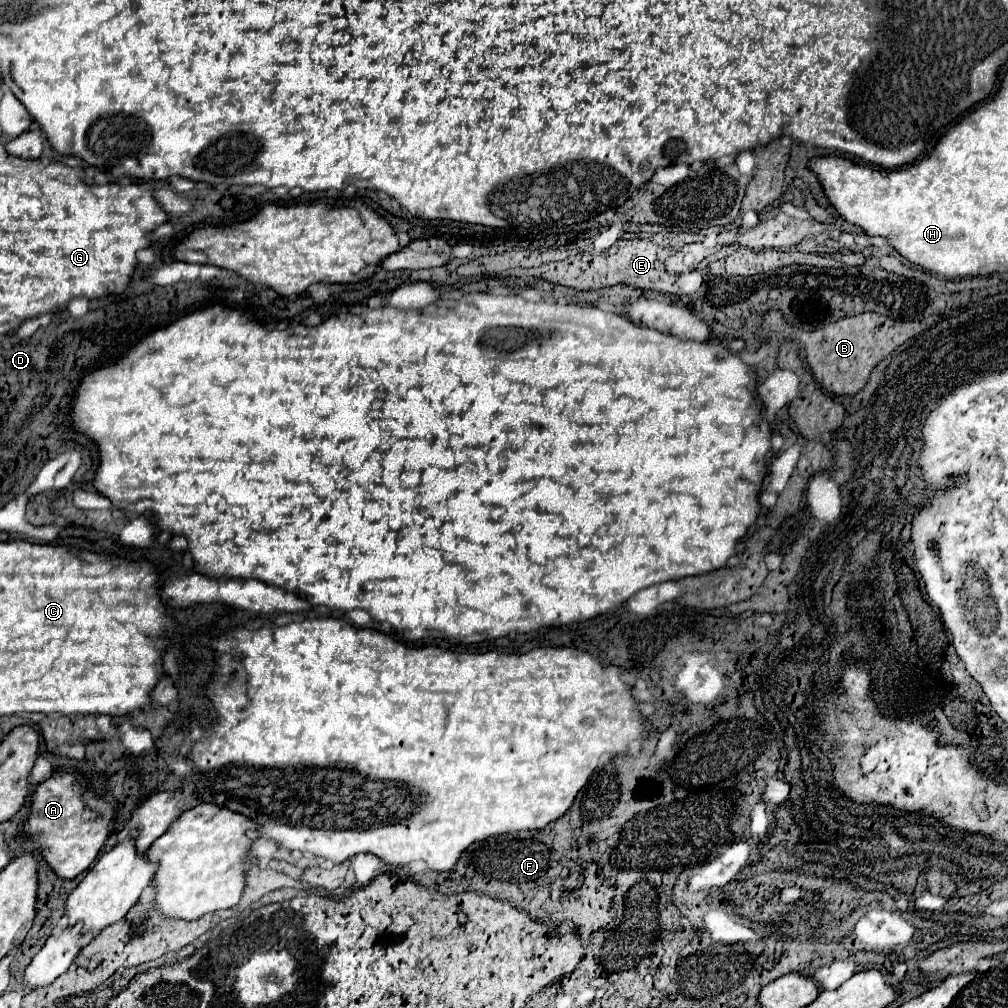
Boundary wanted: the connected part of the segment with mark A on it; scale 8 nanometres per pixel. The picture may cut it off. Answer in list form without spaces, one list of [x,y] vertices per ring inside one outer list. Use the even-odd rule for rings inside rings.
[[[59,772],[31,792],[31,808],[21,834],[35,842],[35,850],[59,878],[75,878],[97,858],[101,846],[111,834],[115,804],[105,804],[99,796],[85,796],[71,772]]]

